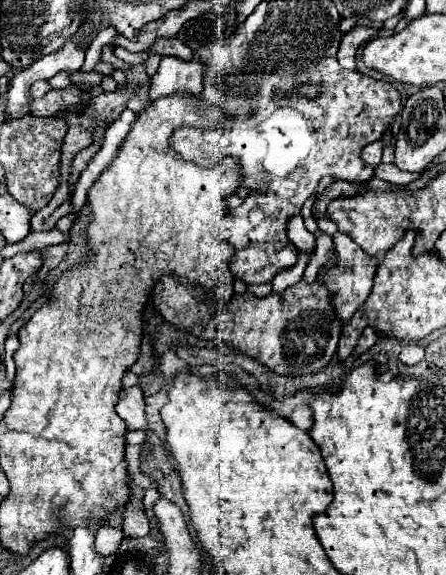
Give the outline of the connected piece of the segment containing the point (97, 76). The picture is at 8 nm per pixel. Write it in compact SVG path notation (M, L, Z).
M71 71L69 73L69 79L75 83L83 83L83 85L99 85L101 83L101 73L95 73L95 71L91 71L91 73L85 73L85 71L79 71L77 75Z

